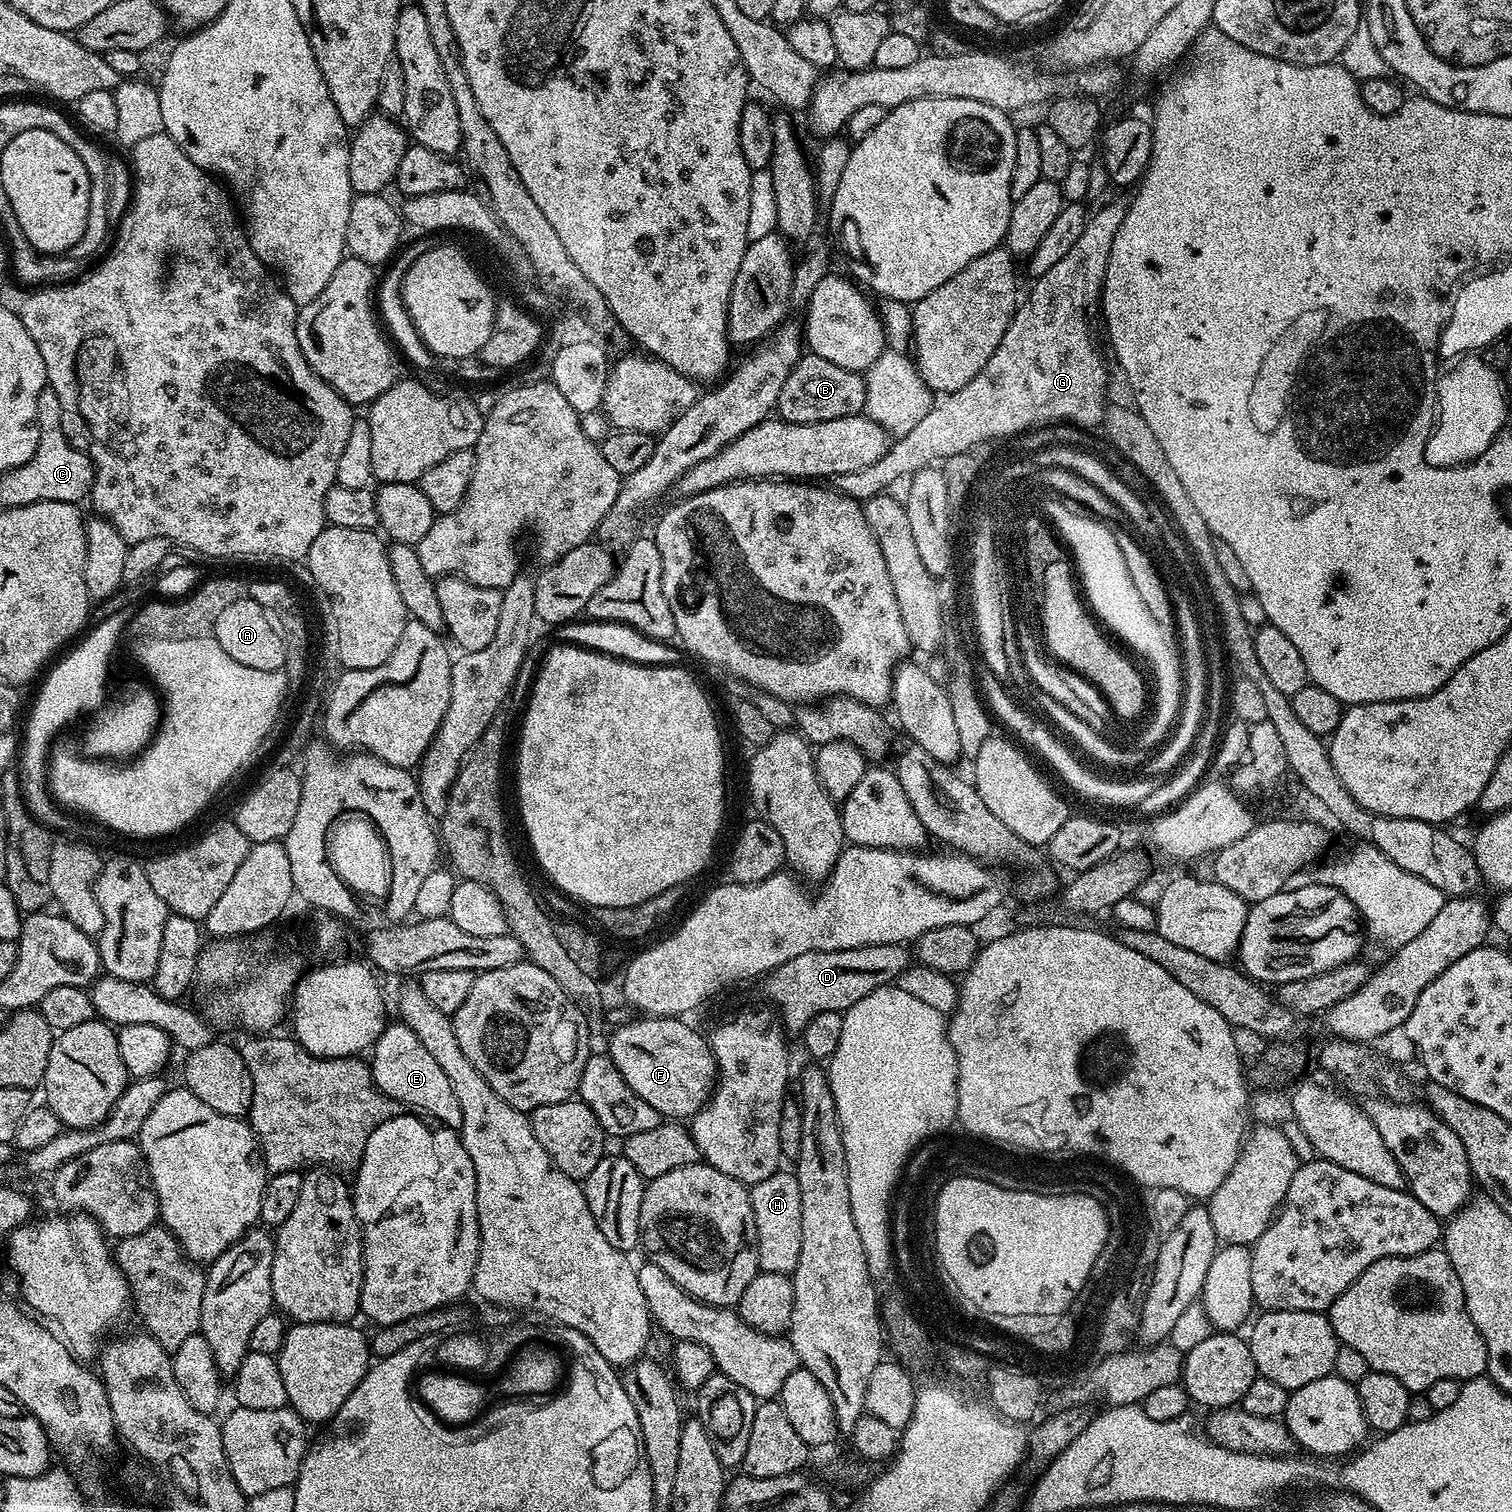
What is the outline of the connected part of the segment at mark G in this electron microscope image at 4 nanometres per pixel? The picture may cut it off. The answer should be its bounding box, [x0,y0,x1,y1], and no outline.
[834,200,1128,502]

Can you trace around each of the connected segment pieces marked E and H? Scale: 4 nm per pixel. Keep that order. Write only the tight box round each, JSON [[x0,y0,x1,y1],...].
[[370,1022,462,1130],[750,1170,802,1276]]

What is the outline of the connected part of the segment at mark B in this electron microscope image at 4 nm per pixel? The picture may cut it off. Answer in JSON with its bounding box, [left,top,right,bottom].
[776,354,866,424]

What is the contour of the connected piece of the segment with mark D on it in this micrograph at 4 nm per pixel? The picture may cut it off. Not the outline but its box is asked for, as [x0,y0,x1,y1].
[763,944,914,1033]

